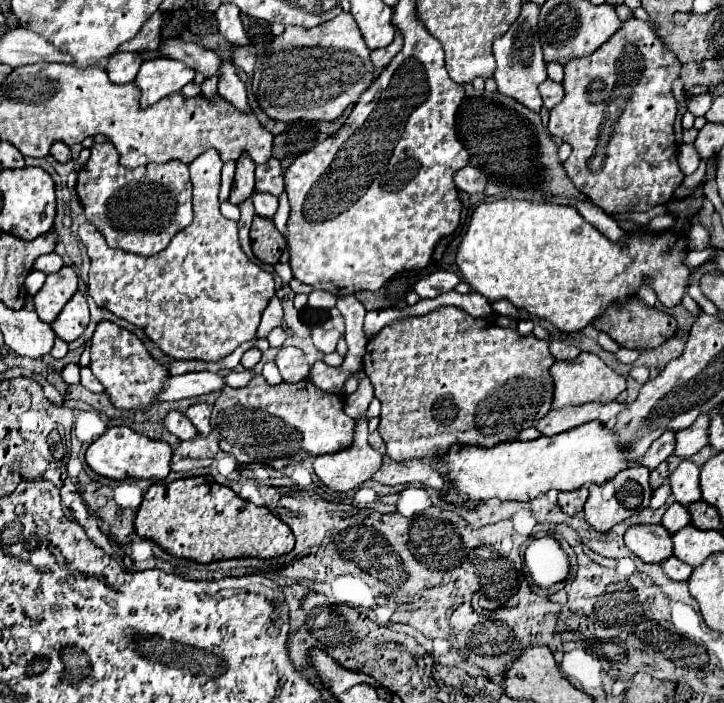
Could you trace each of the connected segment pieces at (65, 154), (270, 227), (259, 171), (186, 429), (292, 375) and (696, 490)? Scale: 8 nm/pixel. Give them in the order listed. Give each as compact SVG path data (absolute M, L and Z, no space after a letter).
M54 143L52 149L50 149L50 155L52 155L58 163L68 163L68 161L72 161L70 149L68 149L64 143Z
M256 215L252 221L250 241L252 241L252 251L258 257L258 261L268 263L268 265L276 265L280 255L286 249L286 239L274 227L272 219L266 219L266 217L262 219L260 215Z
M270 159L266 163L256 165L256 191L280 195L284 191L284 173L278 159Z
M170 411L164 419L166 427L170 433L174 433L178 439L182 441L190 441L190 439L196 439L198 437L198 431L194 429L194 425L184 417L184 413L178 413L178 411Z
M282 347L278 351L274 363L278 365L284 381L298 381L300 383L300 381L308 379L310 365L306 361L306 355L296 347Z
M684 459L674 473L670 473L670 487L672 495L678 503L690 505L694 501L700 501L700 485L698 485L700 467L694 465L694 461Z

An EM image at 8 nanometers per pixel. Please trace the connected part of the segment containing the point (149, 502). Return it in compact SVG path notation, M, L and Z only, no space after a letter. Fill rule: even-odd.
M208 475L150 485L136 513L134 529L170 555L196 563L241 557L270 559L294 549L294 533L286 523L266 507L240 499L232 489L218 485Z

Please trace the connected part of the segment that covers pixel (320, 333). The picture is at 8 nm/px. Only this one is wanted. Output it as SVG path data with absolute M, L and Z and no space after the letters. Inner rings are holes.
M314 327L312 329L312 341L314 341L316 349L322 351L322 353L334 353L336 351L336 343L338 343L340 337L342 337L342 333L336 331L336 329L330 329L330 331L326 331L322 327Z

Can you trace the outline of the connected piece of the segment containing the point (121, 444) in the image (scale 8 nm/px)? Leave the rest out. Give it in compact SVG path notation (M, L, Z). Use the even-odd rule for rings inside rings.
M110 427L102 433L86 451L88 467L108 479L124 481L124 479L154 479L160 481L170 473L170 457L172 449L164 441L152 441L140 433L134 433L128 427Z

